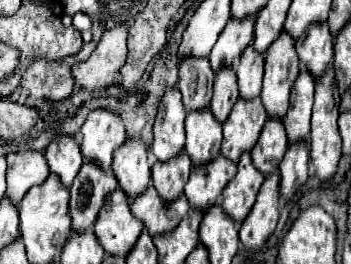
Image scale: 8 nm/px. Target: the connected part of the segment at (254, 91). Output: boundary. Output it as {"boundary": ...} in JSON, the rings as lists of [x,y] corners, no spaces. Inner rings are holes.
{"boundary":[[[246,48],[242,54],[238,74],[238,90],[244,100],[252,100],[260,96],[262,90],[262,72],[264,72],[264,56],[254,52],[254,48]]]}

